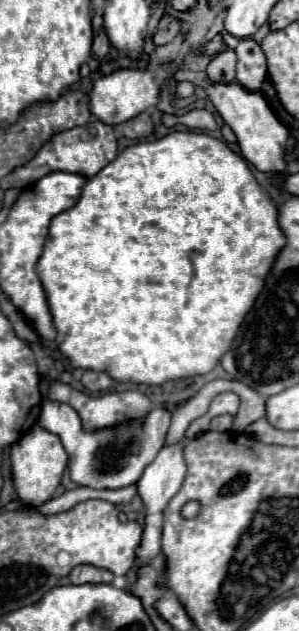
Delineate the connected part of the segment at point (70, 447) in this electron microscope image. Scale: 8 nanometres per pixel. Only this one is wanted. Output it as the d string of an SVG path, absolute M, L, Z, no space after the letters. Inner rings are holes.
M43 400L39 424L61 438L71 458L69 470L71 480L75 484L89 488L125 488L141 478L145 466L151 464L157 452L165 446L165 436L171 424L171 412L163 406L155 406L141 420L127 420L117 426L87 432L83 430L79 414L69 408L69 404Z

